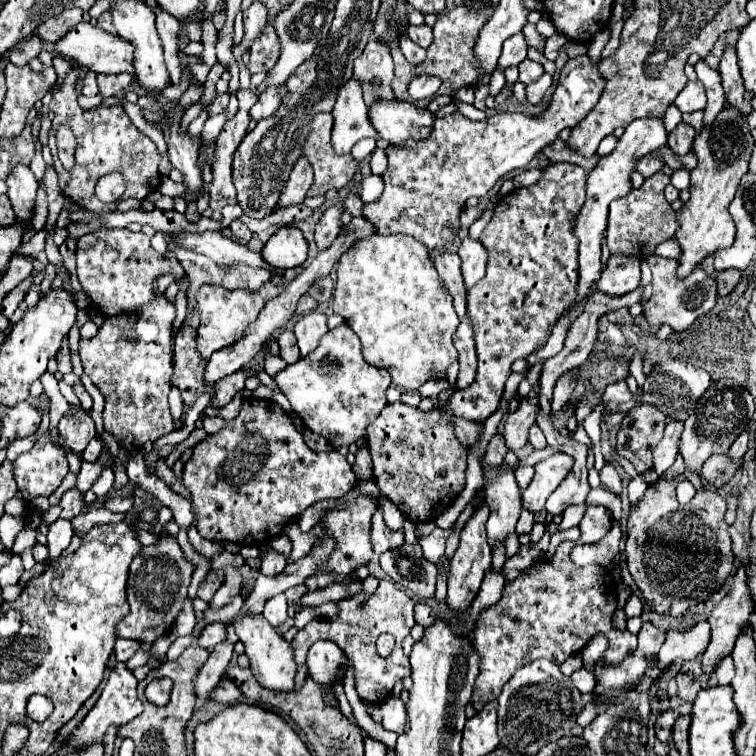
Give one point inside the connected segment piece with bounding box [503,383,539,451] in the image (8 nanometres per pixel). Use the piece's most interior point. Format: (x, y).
(515, 432)

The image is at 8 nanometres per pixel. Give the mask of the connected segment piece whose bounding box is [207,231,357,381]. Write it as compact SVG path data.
M341 231L341 233L337 235L337 239L335 239L327 249L323 249L323 251L313 259L313 263L311 263L309 267L305 267L295 279L285 281L283 277L273 275L273 277L271 277L271 283L275 283L275 285L279 287L279 295L273 297L273 299L267 299L267 301L265 301L265 307L261 309L257 321L253 321L253 323L245 329L245 335L243 335L235 345L223 347L223 349L215 351L215 353L209 357L209 363L207 363L207 381L223 379L223 377L235 373L237 369L241 369L243 365L247 365L247 363L249 363L249 361L263 349L265 341L267 341L275 331L279 331L281 327L285 327L285 325L289 323L289 319L291 319L293 313L295 313L295 307L297 307L299 297L301 297L303 293L307 293L309 287L311 287L317 279L323 279L323 277L327 277L327 275L331 273L331 269L335 267L335 263L339 261L339 257L341 257L341 255L355 243L355 239L357 239L357 237L355 237L353 231Z

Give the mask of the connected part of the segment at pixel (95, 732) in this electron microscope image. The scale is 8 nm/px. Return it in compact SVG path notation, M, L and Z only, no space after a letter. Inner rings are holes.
M117 663L117 665L111 669L109 681L107 681L107 685L105 685L101 697L97 699L95 707L93 707L93 709L87 713L87 717L77 725L77 729L73 731L73 735L71 735L65 743L61 743L61 745L57 747L55 753L57 753L57 755L71 755L71 753L75 753L75 751L79 751L79 749L85 749L85 747L93 745L93 743L101 743L109 727L113 727L113 725L115 725L115 727L121 727L121 725L129 723L131 719L135 719L141 711L143 711L143 705L141 705L141 701L139 701L139 697L137 697L137 679L135 679L133 671L129 671L125 663Z

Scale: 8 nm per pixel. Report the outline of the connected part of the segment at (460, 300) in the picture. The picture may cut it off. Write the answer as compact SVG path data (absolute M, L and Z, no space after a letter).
M453 251L437 253L435 259L433 259L433 267L437 269L437 273L443 279L445 287L453 295L453 303L455 303L457 315L463 317L467 313L467 309L465 309L467 291L465 291L463 277L461 277L461 261L459 261L459 255L453 253Z

